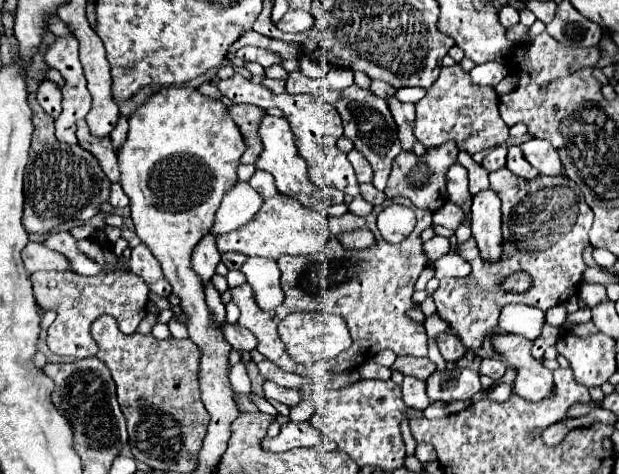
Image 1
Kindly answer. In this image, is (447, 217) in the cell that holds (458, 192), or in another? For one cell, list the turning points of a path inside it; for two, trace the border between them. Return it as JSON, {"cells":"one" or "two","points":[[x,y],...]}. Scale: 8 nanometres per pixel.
{"cells":"two","points":[[450,200],[453,203],[455,203],[455,205],[459,204],[461,206],[461,209],[464,209],[465,213],[468,213],[470,216]]}

